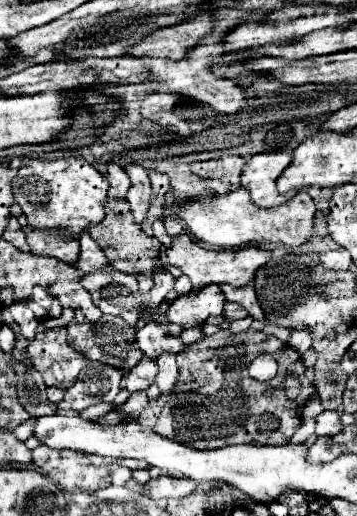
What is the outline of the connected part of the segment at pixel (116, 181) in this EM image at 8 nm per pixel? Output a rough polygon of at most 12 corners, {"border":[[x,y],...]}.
{"border":[[108,161],[108,197],[126,197],[130,187],[126,171]]}

